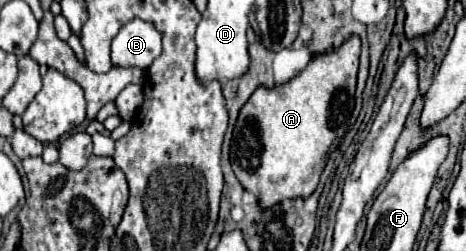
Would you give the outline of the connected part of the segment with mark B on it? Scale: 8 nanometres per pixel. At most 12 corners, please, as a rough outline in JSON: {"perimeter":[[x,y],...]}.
{"perimeter":[[130,20],[112,40],[112,66],[150,68],[162,36]]}

